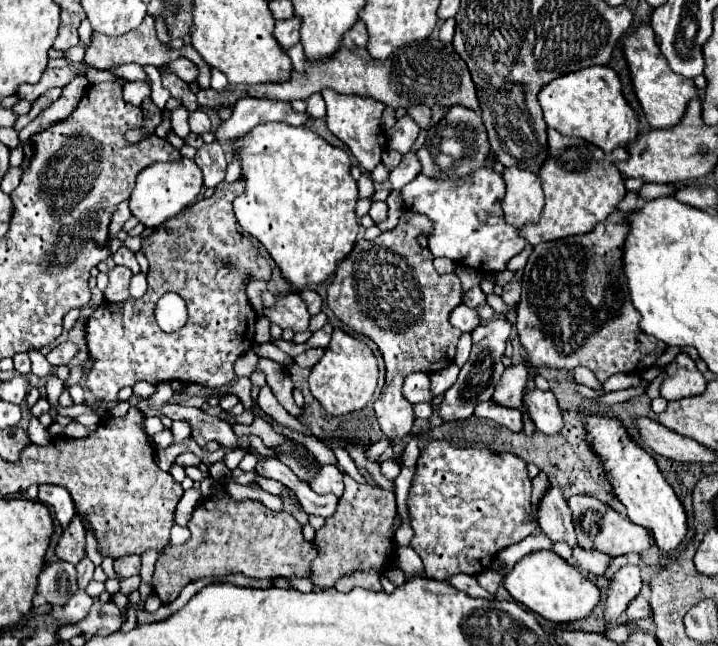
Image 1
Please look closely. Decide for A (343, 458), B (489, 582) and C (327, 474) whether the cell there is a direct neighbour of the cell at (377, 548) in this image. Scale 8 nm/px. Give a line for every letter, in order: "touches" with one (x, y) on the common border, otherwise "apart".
A: touches (354, 479)
B: apart
C: touches (343, 485)

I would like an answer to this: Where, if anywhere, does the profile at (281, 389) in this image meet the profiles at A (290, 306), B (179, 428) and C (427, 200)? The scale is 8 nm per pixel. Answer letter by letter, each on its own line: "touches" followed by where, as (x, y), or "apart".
A: apart
B: apart
C: apart

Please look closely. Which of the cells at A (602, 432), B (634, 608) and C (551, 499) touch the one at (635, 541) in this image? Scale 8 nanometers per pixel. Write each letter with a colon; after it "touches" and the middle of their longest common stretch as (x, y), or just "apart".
A: touches (637, 523)
B: apart
C: touches (572, 521)

